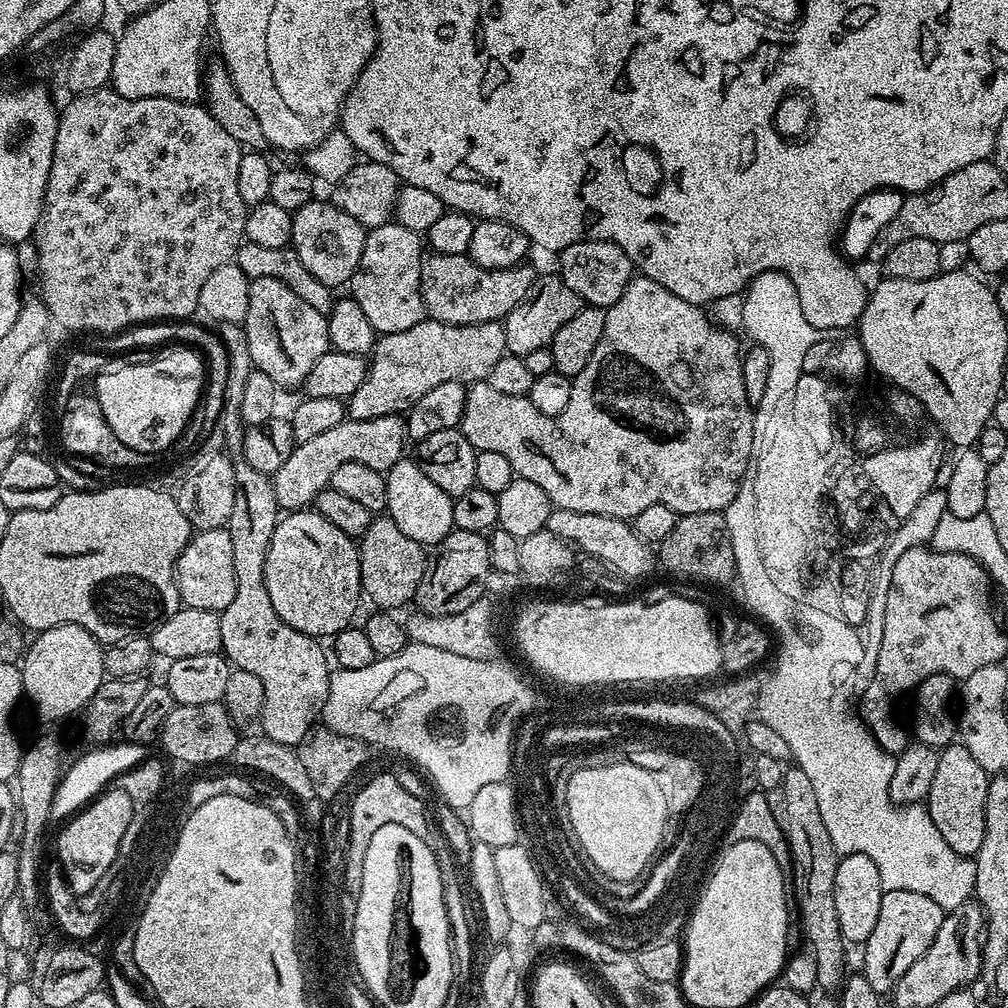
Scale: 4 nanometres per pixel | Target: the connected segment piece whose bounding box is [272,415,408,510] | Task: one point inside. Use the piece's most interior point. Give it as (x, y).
(379, 443)

